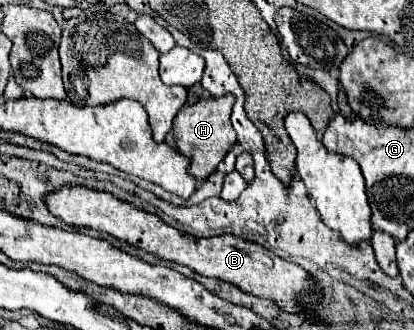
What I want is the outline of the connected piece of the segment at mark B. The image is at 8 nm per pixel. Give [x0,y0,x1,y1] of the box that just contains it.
[44,185,312,313]

